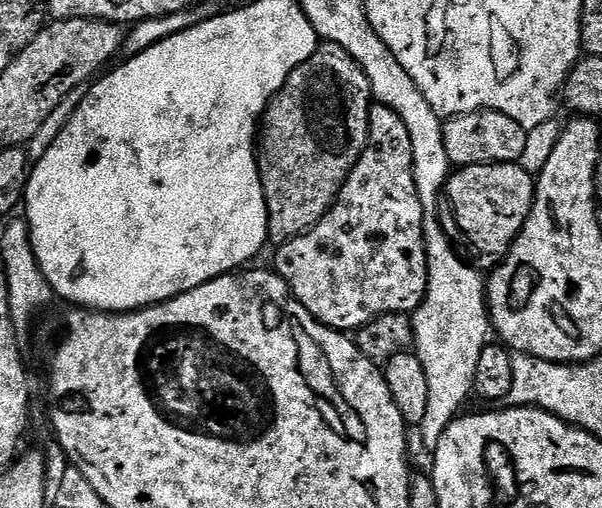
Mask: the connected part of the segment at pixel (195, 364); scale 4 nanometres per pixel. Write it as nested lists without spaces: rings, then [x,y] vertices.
[[[166,323],[166,327],[150,331],[142,351],[138,351],[138,383],[142,383],[142,395],[154,407],[154,415],[166,427],[174,427],[182,435],[194,435],[194,439],[210,439],[210,443],[226,443],[226,447],[254,447],[278,427],[278,395],[274,395],[270,375],[254,359],[246,359],[242,351],[222,343],[210,327],[198,327],[198,323]]]

